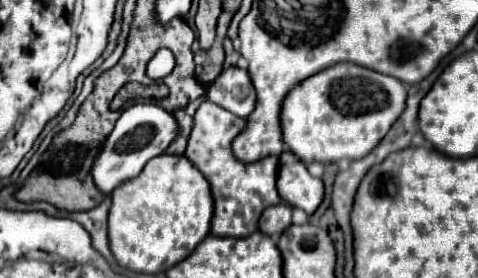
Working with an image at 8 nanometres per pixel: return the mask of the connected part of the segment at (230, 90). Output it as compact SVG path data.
M231 66L225 68L217 80L209 82L205 88L205 98L235 116L249 116L255 106L255 88L251 84L251 78L247 70Z

